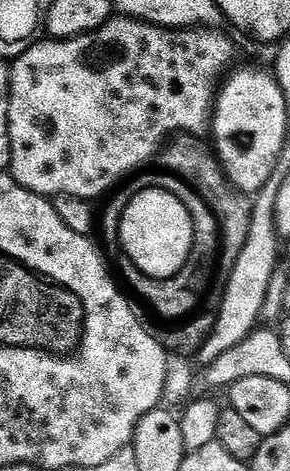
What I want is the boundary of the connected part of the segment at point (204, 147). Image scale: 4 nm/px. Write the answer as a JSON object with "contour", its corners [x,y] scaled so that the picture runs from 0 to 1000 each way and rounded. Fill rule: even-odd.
{"contour":[[[597,287],[555,312],[545,325],[548,340],[572,363],[624,374],[666,399],[659,406],[693,416],[724,437],[724,446],[745,454],[745,471],[759,478],[752,561],[772,573],[800,569],[821,539],[834,539],[834,522],[848,522],[848,503],[862,499],[872,418],[800,393],[793,378],[759,350],[759,338],[745,333],[734,308],[686,287]]]}

